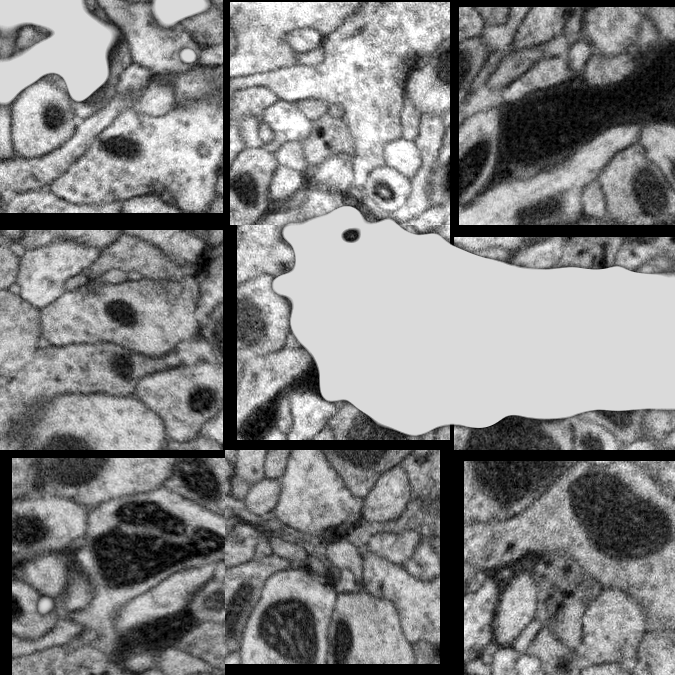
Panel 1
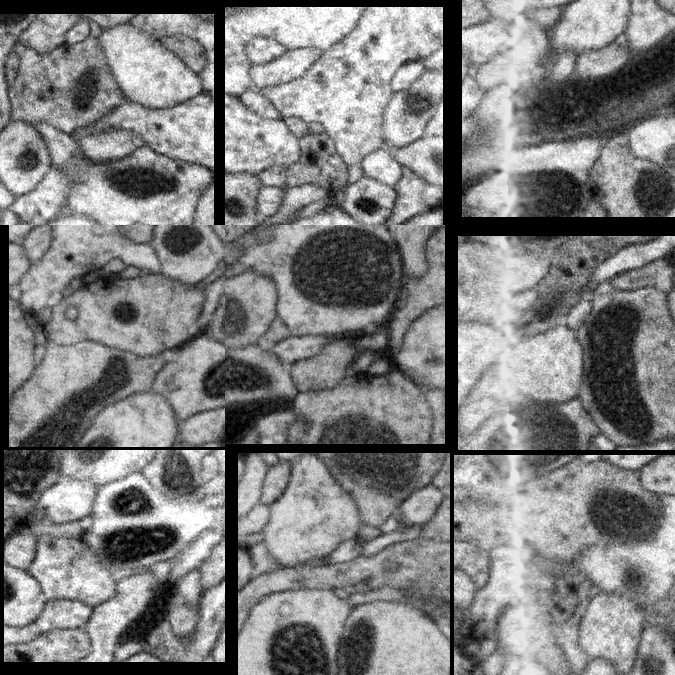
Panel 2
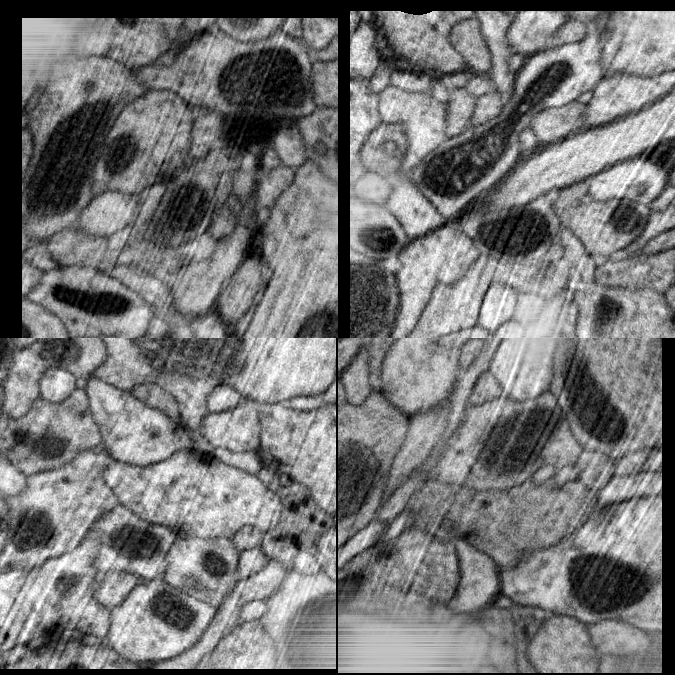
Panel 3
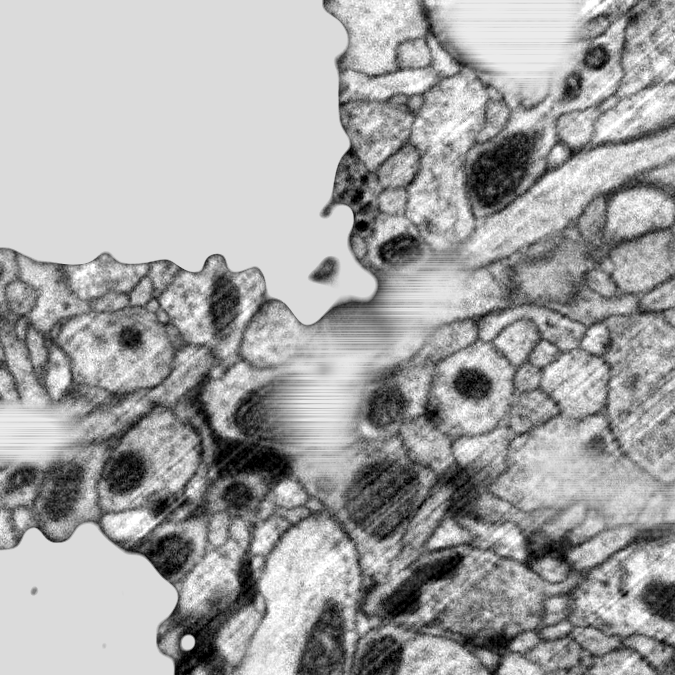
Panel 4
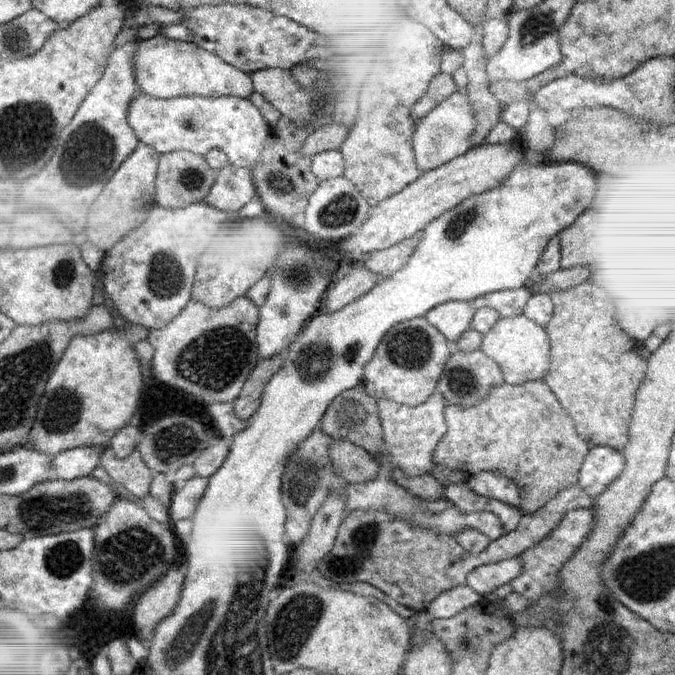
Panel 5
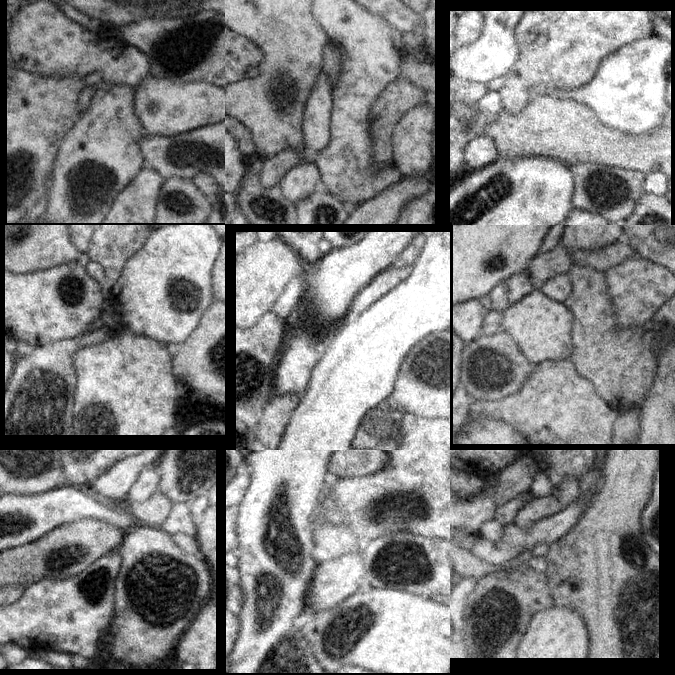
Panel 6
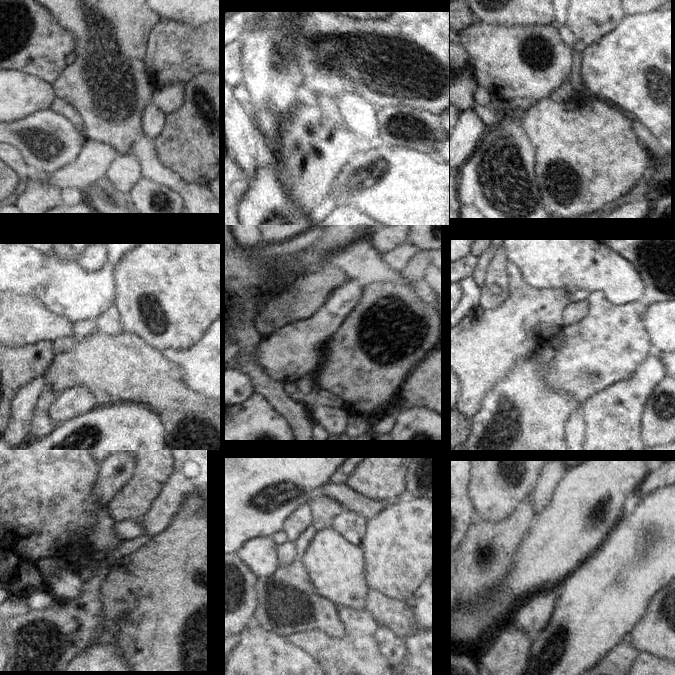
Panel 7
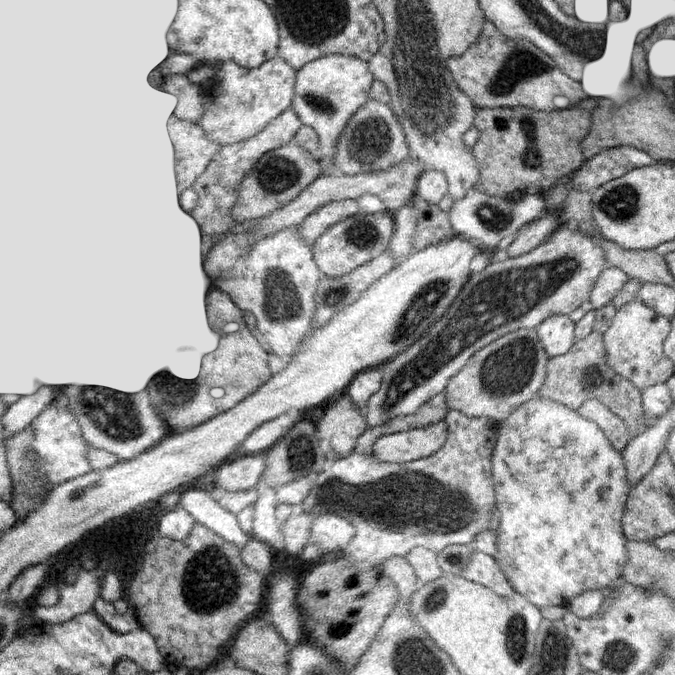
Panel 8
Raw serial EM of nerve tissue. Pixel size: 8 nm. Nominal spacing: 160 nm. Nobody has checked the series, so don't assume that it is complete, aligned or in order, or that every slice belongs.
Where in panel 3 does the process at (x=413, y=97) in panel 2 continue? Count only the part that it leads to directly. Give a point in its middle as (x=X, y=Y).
(x=383, y=154)

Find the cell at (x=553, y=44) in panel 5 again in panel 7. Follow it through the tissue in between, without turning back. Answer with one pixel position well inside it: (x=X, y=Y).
(x=64, y=288)

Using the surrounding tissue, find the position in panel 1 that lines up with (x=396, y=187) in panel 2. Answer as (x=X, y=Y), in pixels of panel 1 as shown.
(x=416, y=182)

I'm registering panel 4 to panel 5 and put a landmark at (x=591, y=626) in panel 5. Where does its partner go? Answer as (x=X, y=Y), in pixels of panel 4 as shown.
(x=672, y=653)

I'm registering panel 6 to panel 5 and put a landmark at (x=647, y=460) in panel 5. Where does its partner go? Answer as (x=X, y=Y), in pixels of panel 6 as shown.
(x=674, y=424)

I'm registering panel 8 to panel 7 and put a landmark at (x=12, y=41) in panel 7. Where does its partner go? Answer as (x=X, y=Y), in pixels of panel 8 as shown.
(x=338, y=23)

